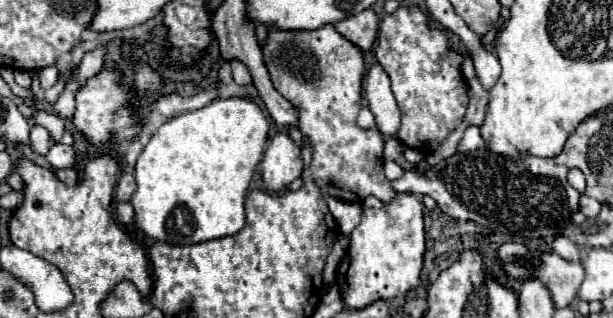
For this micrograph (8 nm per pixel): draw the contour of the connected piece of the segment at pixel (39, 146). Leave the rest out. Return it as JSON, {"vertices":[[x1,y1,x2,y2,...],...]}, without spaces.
{"vertices":[[36,125,36,127,30,129,30,147,32,147,34,153,38,153,38,155,44,157,50,151,52,145,54,145,54,141,52,141,48,129,44,129,40,125]]}

